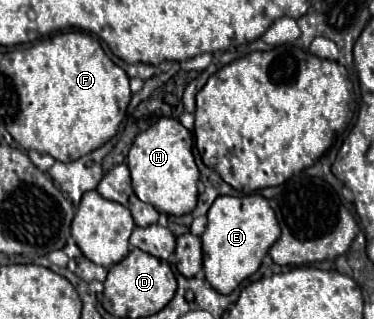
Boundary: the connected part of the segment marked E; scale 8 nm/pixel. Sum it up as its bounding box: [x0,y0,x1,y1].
[201,193,279,295]

